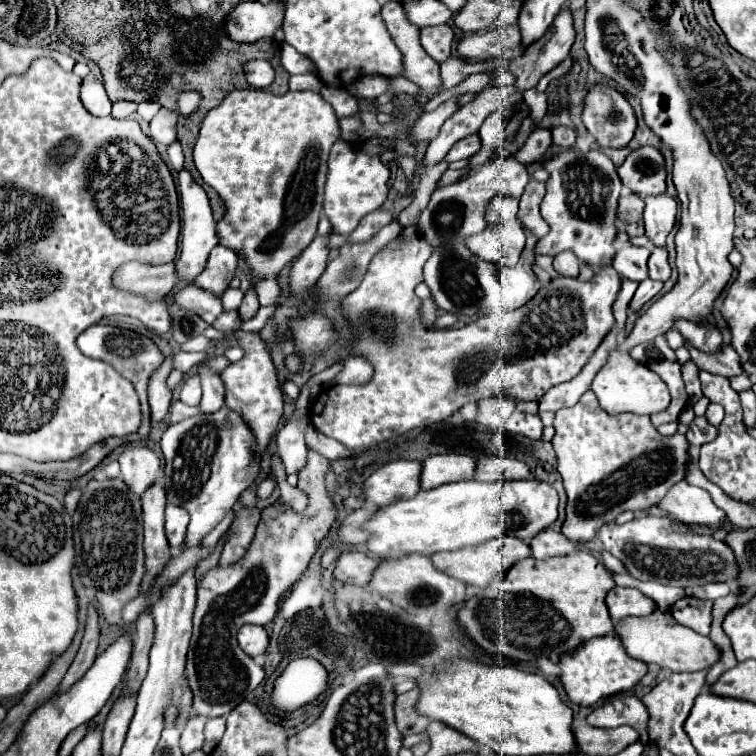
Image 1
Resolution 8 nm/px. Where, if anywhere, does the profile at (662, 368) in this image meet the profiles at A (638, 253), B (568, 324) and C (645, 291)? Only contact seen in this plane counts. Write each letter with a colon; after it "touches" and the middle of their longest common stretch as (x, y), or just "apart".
A: apart
B: apart
C: apart

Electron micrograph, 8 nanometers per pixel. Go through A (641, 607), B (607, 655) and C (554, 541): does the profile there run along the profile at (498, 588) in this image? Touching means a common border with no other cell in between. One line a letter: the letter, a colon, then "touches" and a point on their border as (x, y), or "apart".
A: touches (606, 605)
B: touches (582, 642)
C: touches (552, 556)

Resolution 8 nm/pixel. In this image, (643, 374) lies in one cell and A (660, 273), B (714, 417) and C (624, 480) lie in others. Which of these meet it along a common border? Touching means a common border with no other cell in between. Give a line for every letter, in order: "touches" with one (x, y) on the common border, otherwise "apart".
A: apart
B: apart
C: touches (614, 414)

